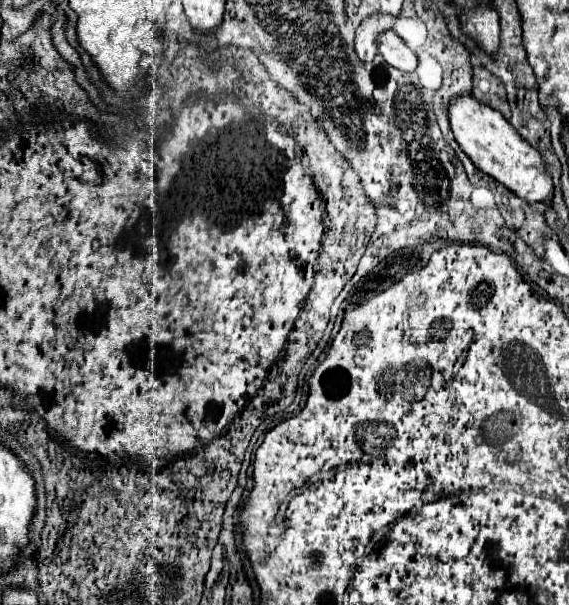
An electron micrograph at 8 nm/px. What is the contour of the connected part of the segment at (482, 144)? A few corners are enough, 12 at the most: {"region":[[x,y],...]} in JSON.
{"region":[[467,94],[449,126],[471,162],[529,204],[551,202],[539,152]]}

